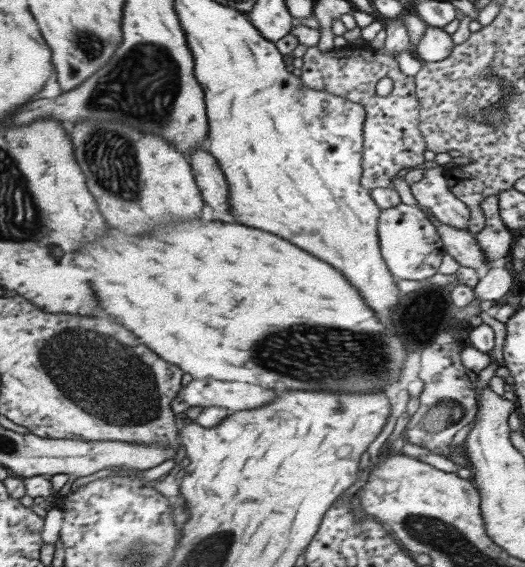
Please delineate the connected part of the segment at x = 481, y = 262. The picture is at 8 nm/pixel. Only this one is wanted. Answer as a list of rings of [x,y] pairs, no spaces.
[[[440,224],[435,228],[435,232],[439,234],[442,240],[443,250],[453,257],[453,260],[459,266],[467,266],[467,268],[490,268],[493,264],[486,261],[483,251],[474,239],[474,235],[465,229],[455,229],[445,224]]]

